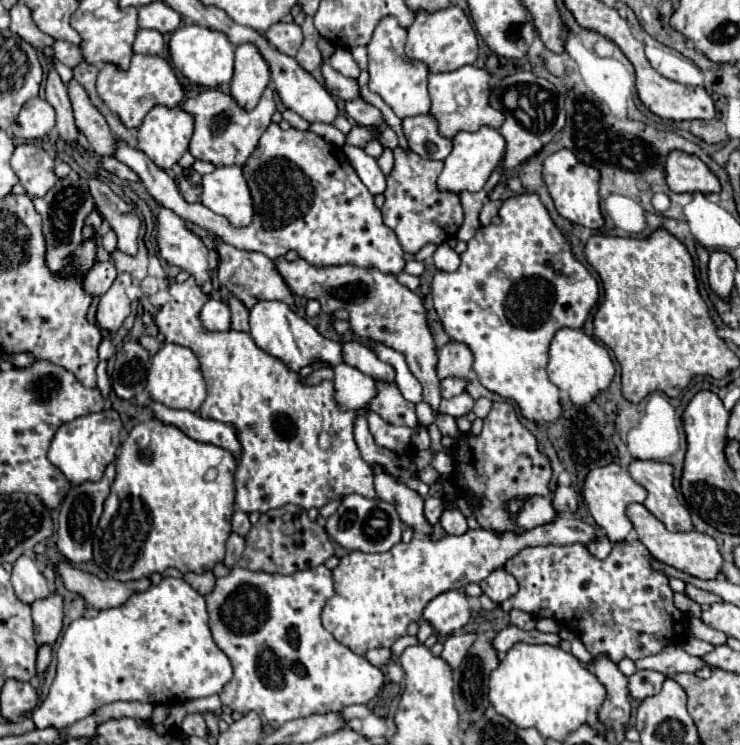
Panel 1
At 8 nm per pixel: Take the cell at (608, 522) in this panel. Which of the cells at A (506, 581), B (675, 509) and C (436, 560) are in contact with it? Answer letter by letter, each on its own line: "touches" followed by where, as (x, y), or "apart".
A: apart
B: touches (638, 484)
C: touches (598, 527)

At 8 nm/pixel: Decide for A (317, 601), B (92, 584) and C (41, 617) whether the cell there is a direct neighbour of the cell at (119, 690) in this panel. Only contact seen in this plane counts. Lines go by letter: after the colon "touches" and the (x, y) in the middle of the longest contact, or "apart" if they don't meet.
A: touches (217, 646)
B: touches (126, 599)
C: touches (59, 638)

